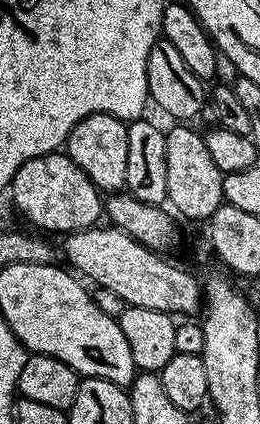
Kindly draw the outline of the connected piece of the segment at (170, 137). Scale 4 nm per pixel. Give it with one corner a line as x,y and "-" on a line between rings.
176,125
173,131
169,130
166,134
167,202
172,203
171,210
177,216
185,215
188,219
208,221
218,208
225,206
225,174
218,169
218,165
214,165
214,160
210,158
210,149
206,149
203,134
199,130
191,131
188,127
191,126

